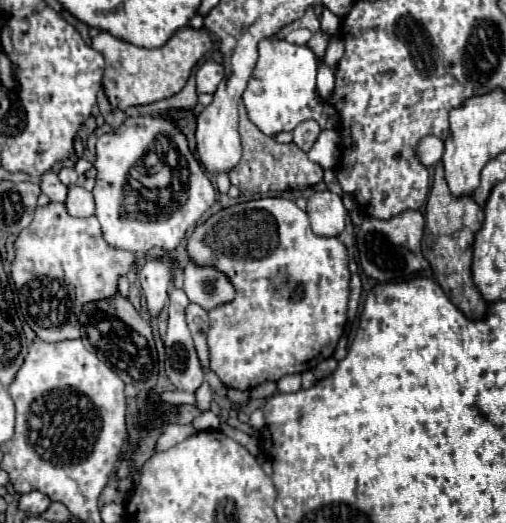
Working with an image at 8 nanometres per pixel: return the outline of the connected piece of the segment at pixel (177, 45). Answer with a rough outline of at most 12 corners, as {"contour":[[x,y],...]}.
{"contour":[[182,27],[144,49],[102,31],[102,85],[124,111],[182,91],[210,51],[206,29]]}

